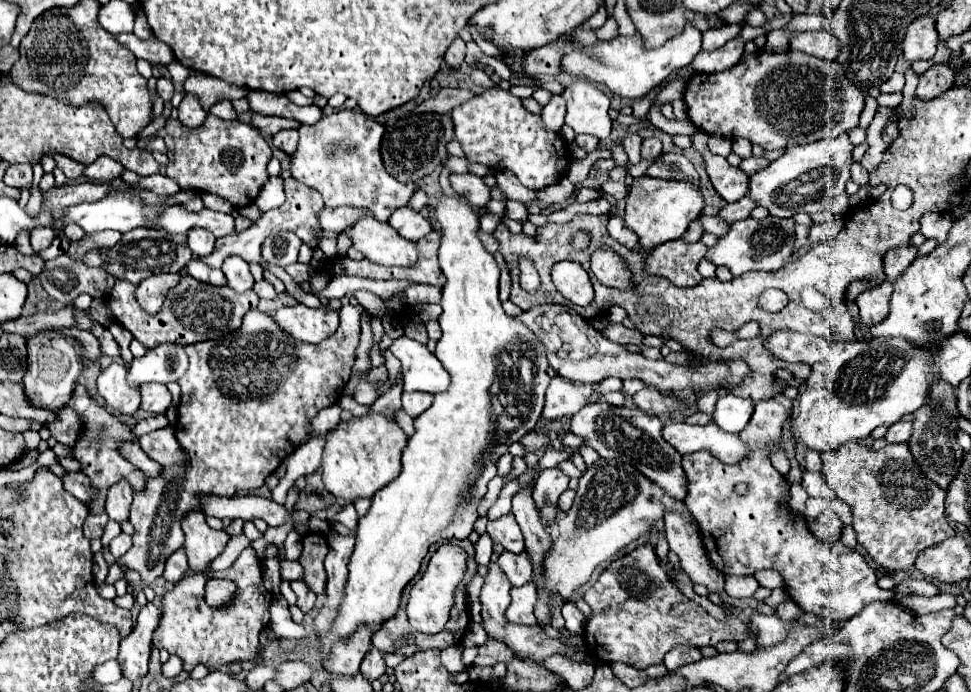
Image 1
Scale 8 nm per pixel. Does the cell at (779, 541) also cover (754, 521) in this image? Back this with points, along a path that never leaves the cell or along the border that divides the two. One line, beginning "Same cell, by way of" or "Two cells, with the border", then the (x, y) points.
Same cell, by way of (766, 527)

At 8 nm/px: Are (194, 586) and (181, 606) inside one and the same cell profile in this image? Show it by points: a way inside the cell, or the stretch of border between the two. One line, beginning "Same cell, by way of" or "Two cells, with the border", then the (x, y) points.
Same cell, by way of (187, 595)

